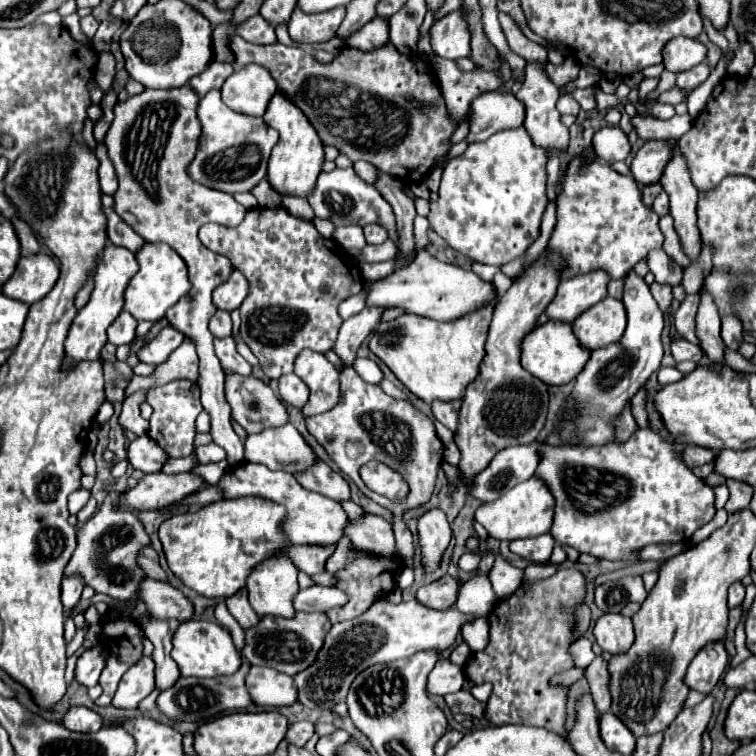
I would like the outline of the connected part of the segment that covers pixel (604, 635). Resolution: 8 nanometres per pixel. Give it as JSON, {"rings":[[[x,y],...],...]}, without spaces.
{"rings":[[[604,614],[594,626],[594,636],[604,652],[624,654],[634,644],[632,620],[622,614]]]}

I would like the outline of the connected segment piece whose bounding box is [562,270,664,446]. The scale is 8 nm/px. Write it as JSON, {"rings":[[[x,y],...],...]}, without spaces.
{"rings":[[[632,270],[622,280],[624,280],[622,302],[628,312],[626,332],[616,344],[608,348],[600,348],[590,354],[590,360],[576,378],[574,392],[566,406],[570,412],[578,412],[580,418],[574,424],[564,422],[562,436],[570,438],[572,432],[578,432],[582,436],[582,446],[600,446],[614,442],[610,418],[616,416],[620,408],[624,408],[624,404],[638,392],[638,388],[644,386],[650,374],[660,368],[660,360],[662,360],[660,332],[664,326],[664,314],[660,312],[656,300],[652,298],[644,278],[640,278]]]}

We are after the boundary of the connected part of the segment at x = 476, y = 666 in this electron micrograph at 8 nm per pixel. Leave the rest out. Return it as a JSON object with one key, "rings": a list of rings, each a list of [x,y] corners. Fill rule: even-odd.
{"rings":[[[562,568],[552,578],[534,582],[534,584],[522,584],[510,598],[498,600],[490,612],[490,642],[484,650],[472,654],[468,664],[464,666],[464,674],[476,682],[492,682],[492,698],[486,706],[486,720],[494,726],[504,724],[526,724],[526,726],[544,726],[548,730],[554,730],[562,736],[566,736],[564,730],[564,718],[566,718],[566,688],[552,688],[548,680],[562,672],[572,668],[572,658],[568,654],[568,646],[574,642],[574,636],[570,632],[574,622],[574,606],[584,600],[586,590],[586,578],[574,570],[574,568]]]}

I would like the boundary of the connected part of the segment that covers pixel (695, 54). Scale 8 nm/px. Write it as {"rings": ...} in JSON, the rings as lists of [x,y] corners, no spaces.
{"rings":[[[676,38],[676,40],[670,40],[664,46],[662,56],[664,56],[666,70],[684,72],[686,68],[692,68],[692,66],[704,62],[704,58],[706,58],[706,46],[700,44],[698,40]]]}

